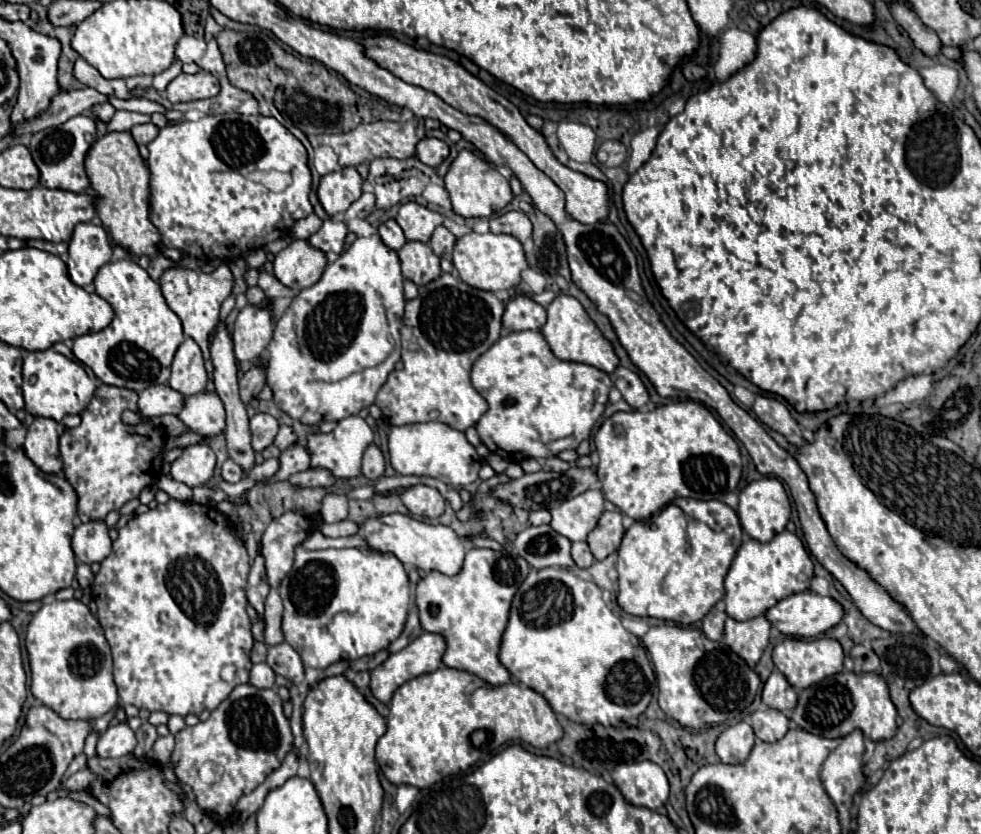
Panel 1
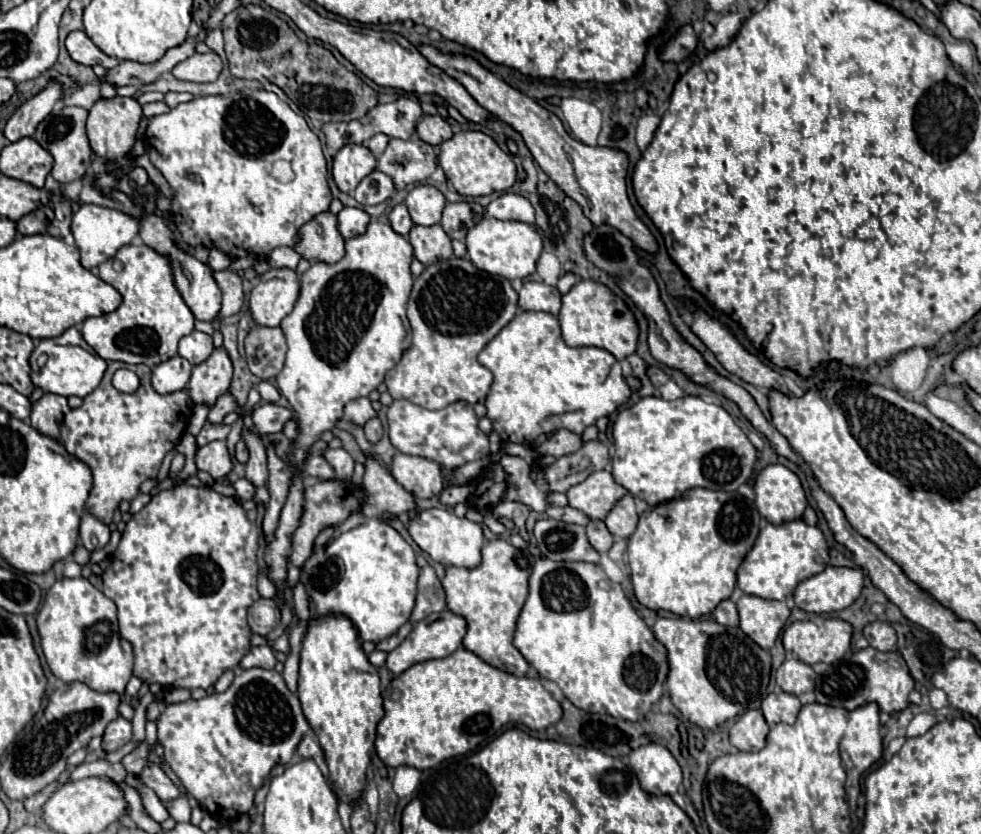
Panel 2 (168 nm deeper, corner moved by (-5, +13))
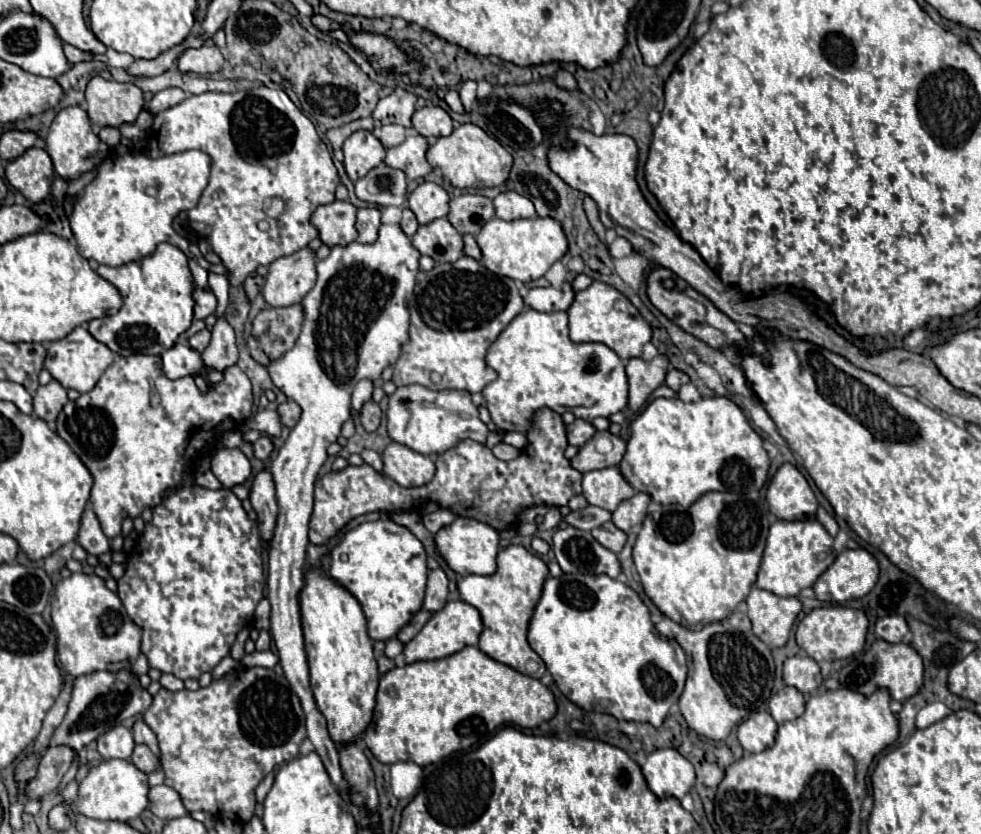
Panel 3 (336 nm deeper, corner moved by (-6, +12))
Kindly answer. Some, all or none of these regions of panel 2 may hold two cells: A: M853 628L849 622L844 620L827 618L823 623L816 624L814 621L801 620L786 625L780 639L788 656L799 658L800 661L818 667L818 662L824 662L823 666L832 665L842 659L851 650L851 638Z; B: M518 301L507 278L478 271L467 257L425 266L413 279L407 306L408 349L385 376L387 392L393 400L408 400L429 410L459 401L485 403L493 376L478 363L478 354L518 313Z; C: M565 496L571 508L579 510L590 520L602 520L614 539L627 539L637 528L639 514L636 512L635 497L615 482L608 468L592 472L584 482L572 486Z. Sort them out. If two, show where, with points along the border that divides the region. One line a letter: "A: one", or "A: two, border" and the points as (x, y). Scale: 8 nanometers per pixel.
A: one
B: one
C: two, border (627, 493), (609, 510), (603, 520)

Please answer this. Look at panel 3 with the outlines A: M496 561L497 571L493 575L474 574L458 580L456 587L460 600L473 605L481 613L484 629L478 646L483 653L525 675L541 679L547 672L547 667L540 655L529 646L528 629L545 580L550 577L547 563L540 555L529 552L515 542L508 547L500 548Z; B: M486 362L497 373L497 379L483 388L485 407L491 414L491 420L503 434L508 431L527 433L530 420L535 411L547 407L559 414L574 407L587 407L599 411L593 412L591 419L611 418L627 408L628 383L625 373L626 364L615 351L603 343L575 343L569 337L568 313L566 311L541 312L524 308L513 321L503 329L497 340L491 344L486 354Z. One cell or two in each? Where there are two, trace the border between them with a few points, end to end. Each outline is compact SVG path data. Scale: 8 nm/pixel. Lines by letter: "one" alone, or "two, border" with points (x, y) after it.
A: one
B: one

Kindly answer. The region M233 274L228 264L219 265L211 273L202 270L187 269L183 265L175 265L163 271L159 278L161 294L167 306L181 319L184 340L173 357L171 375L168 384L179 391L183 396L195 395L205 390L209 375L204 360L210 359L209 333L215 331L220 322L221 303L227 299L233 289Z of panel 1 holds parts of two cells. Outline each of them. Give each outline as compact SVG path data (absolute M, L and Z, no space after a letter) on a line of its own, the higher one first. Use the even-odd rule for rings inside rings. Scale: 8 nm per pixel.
M226 263L219 265L211 273L175 265L165 269L159 278L161 294L167 306L181 319L184 336L191 337L199 345L204 360L210 359L209 333L215 331L216 325L220 322L221 303L232 294L233 279L231 269Z
M184 336L170 369L168 384L183 396L195 395L205 390L209 375L205 368L203 352L191 337Z

